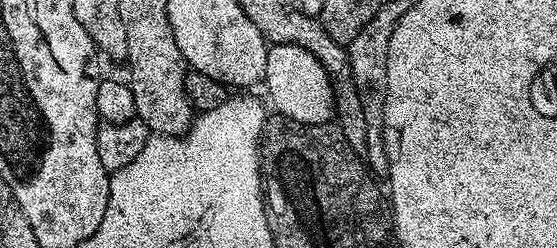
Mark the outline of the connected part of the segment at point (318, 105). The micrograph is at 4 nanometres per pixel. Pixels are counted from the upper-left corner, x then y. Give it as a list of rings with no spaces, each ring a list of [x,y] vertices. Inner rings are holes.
[[[293,44],[272,45],[263,78],[267,94],[271,97],[274,113],[289,116],[301,124],[325,124],[335,116],[335,97],[331,78],[317,64],[317,58],[305,52],[305,48]]]

